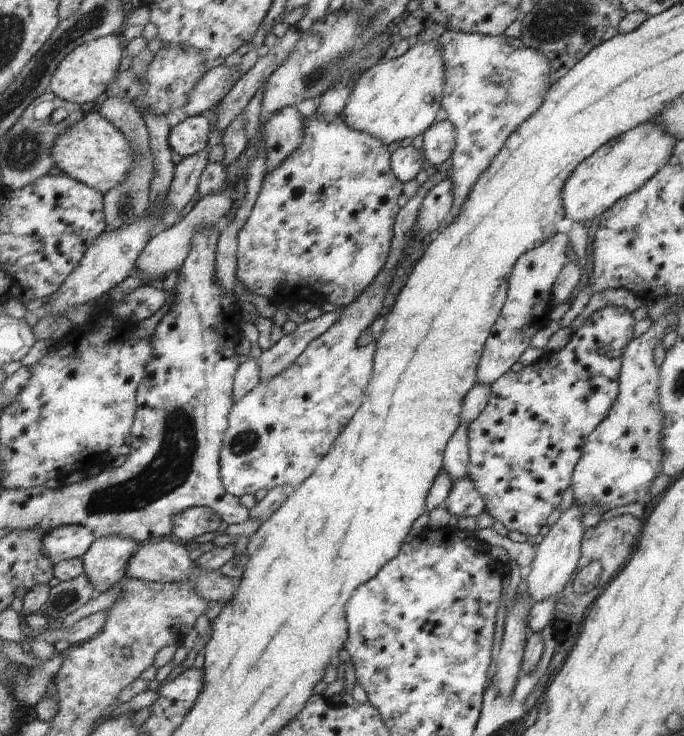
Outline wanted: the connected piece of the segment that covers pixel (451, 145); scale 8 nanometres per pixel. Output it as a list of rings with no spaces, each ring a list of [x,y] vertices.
[[[447,118],[437,121],[424,134],[424,145],[422,148],[424,156],[431,164],[438,164],[452,158],[456,147],[456,128]]]

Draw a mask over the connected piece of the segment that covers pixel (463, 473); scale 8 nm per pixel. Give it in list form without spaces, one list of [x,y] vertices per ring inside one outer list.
[[[463,423],[452,436],[444,454],[444,469],[449,473],[452,482],[467,478],[470,461],[470,425]]]

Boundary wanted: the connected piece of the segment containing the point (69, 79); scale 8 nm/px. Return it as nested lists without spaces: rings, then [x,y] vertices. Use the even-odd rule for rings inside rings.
[[[119,34],[99,37],[78,46],[65,57],[57,72],[52,76],[49,90],[63,100],[72,103],[87,104],[87,102],[93,102],[99,96],[106,96],[109,83],[118,76],[119,66],[125,66],[123,46],[121,46]]]

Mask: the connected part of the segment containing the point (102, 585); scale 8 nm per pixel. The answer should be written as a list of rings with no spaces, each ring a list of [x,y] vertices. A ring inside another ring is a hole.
[[[122,536],[96,539],[82,556],[85,575],[94,584],[96,594],[107,592],[128,578],[128,564],[139,545]]]

